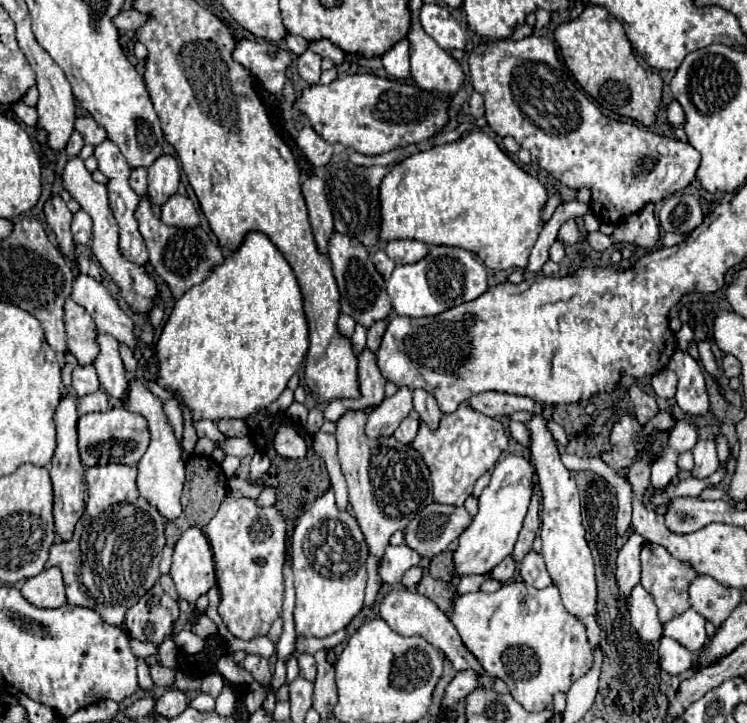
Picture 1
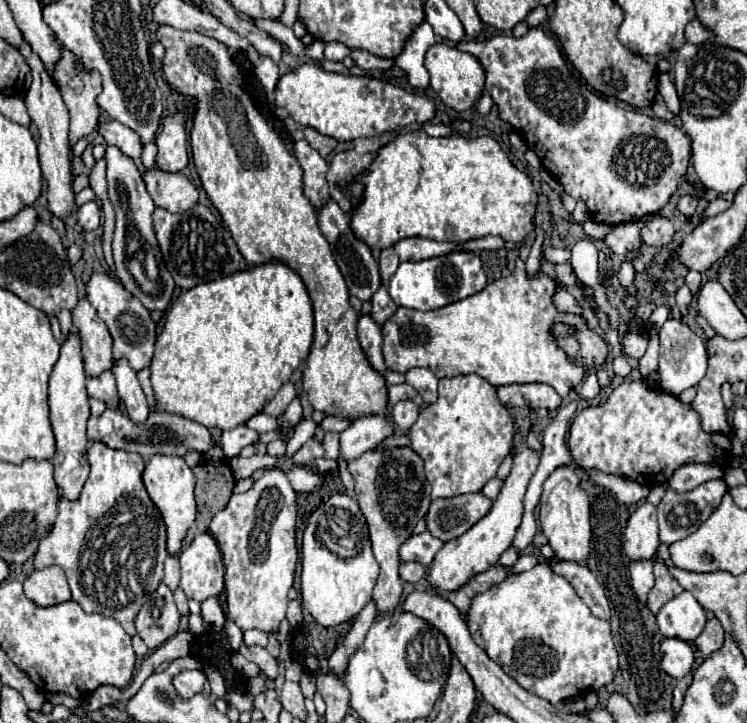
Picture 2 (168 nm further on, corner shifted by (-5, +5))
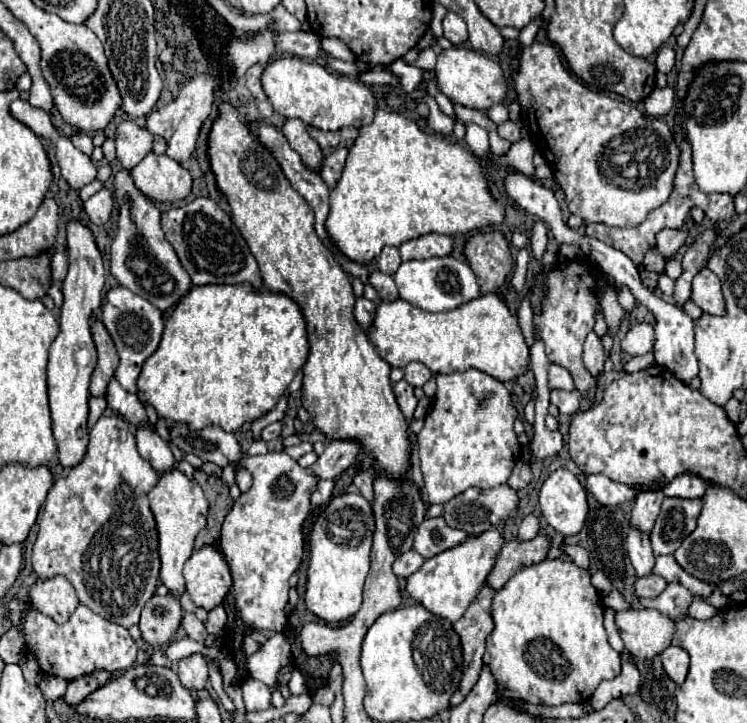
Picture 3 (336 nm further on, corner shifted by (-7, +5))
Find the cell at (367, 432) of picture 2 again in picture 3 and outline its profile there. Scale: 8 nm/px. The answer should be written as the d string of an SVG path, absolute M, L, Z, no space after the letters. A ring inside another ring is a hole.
M331 440L325 448L325 452L319 456L317 464L313 466L313 476L301 468L293 458L289 458L285 452L267 452L265 456L249 456L243 454L243 462L239 462L243 468L247 468L253 474L253 486L249 492L241 494L231 512L225 516L221 524L221 550L223 556L231 568L233 576L233 596L235 606L241 614L241 620L255 628L255 630L269 630L269 632L283 632L287 624L287 600L289 600L289 578L297 572L301 558L303 558L303 520L309 514L309 496L317 484L317 478L335 478L343 470L347 470L351 464L357 462L357 456L361 454L361 444L357 440Z

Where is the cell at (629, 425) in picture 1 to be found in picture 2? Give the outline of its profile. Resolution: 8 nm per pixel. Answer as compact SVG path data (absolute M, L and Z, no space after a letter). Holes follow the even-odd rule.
M625 380L619 384L609 400L599 406L589 406L581 410L569 428L569 452L581 470L599 470L603 474L615 474L625 480L633 480L641 486L653 488L667 482L673 472L683 464L715 464L723 462L727 450L727 464L731 462L731 440L725 434L709 434L701 428L701 416L691 404L683 404L677 396L651 388L645 380Z

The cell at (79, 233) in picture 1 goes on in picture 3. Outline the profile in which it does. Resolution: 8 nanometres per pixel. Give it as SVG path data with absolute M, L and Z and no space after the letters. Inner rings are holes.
M99 190L95 196L91 196L85 204L83 204L89 220L97 226L105 224L111 216L111 210L113 210L113 196L109 190Z

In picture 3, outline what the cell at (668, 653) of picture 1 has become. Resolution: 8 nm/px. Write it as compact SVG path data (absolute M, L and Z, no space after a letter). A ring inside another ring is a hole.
M669 646L661 652L661 662L663 662L663 670L667 672L667 676L677 682L683 684L687 678L687 670L689 670L689 654L679 648L679 646Z

